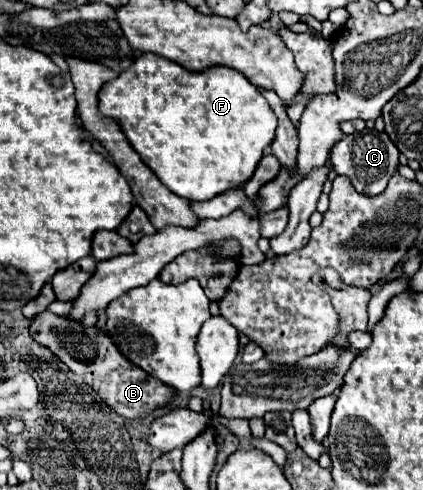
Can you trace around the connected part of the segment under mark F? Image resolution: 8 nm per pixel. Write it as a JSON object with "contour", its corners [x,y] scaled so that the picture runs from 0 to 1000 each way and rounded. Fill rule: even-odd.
{"contour":[[[357,106],[314,118],[300,143],[286,143],[277,159],[239,176],[234,229],[248,241],[281,249],[286,269],[314,306],[404,392],[475,412],[579,376],[641,294],[655,257],[655,241],[631,204],[574,151],[565,151],[565,143],[541,135],[499,135],[475,147],[452,147]]]}

